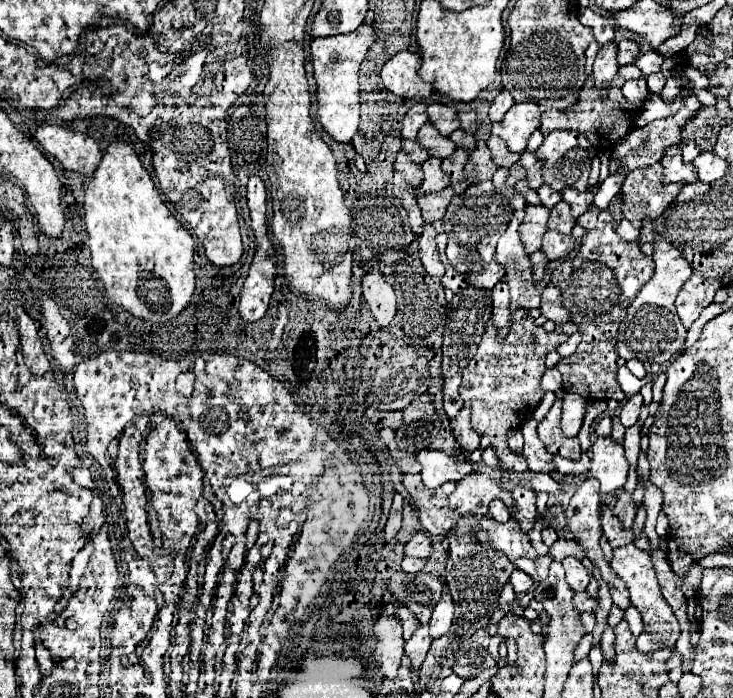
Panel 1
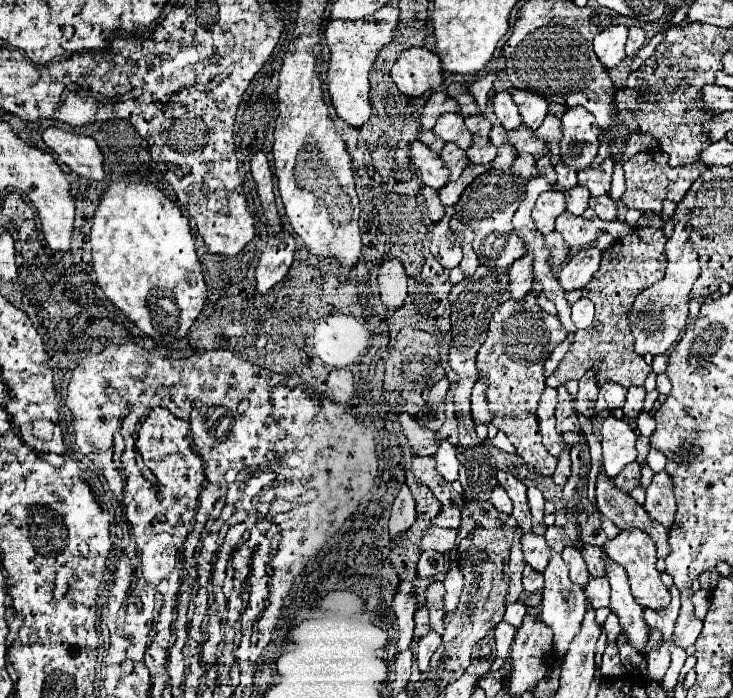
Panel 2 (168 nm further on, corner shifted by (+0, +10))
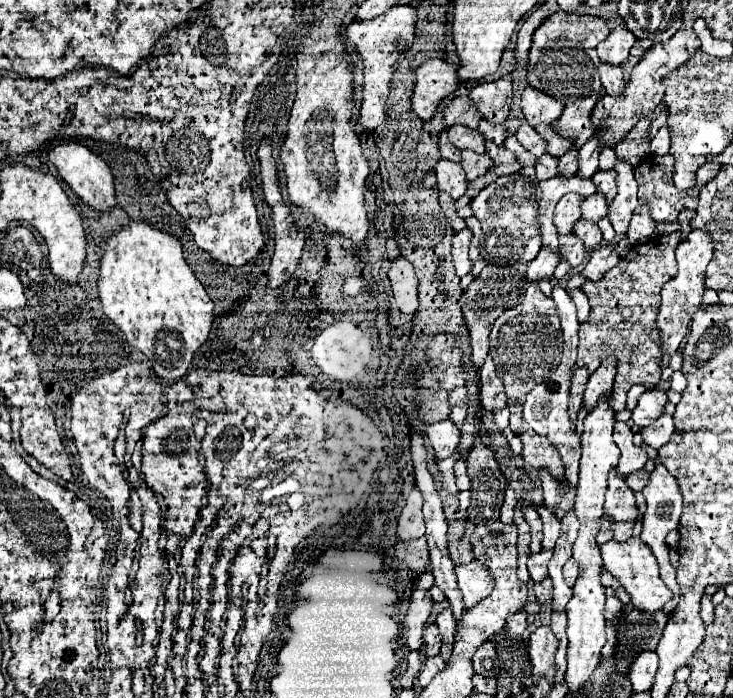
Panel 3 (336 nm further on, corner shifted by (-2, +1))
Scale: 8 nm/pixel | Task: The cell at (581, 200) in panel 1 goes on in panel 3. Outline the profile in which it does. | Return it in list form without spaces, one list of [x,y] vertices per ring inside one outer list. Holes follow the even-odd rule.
[[[614,170],[596,172],[596,174],[592,176],[592,182],[594,182],[596,190],[598,190],[600,194],[604,194],[606,202],[612,202],[614,194],[616,194],[616,182],[614,182],[614,180],[616,180],[616,178],[614,178]]]

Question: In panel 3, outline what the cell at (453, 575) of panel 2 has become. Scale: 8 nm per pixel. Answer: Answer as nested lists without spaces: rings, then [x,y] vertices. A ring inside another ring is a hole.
[[[478,560],[456,566],[456,576],[458,576],[460,592],[464,596],[464,608],[478,604],[482,598],[486,598],[486,594],[490,594],[494,586],[490,574]]]

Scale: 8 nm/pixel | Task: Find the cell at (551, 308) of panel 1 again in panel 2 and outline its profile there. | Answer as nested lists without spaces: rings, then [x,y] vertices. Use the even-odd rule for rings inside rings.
[[[588,247],[582,251],[576,251],[568,263],[562,265],[558,273],[558,281],[566,291],[586,287],[588,281],[594,277],[602,261],[602,249],[598,247]]]

